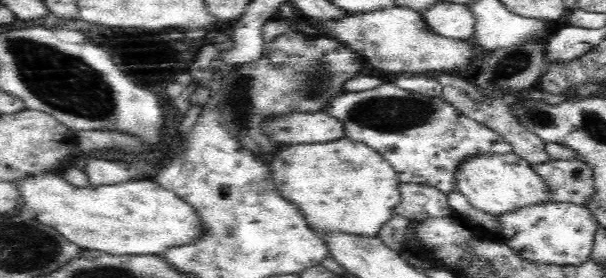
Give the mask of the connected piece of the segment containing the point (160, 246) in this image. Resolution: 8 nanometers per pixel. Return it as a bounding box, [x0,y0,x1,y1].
[20,171,208,256]

